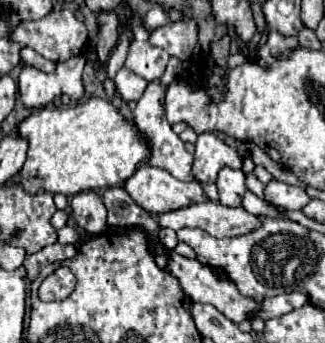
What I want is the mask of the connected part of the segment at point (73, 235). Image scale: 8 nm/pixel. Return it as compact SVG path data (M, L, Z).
M64 226L62 230L58 230L58 242L60 244L78 244L78 232L76 232L76 228L72 228L72 226Z

